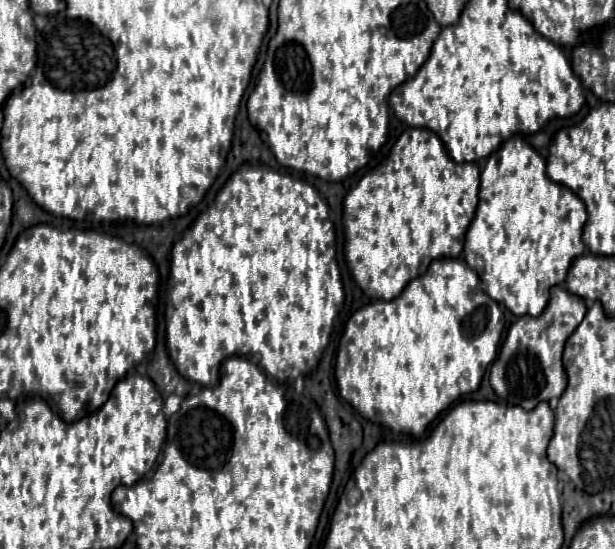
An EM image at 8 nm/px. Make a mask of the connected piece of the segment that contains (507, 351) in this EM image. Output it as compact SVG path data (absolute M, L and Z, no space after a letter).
M553 286L549 292L551 292L551 298L541 316L533 318L533 316L525 314L509 326L507 336L499 348L499 354L489 368L489 380L491 380L491 386L497 392L497 396L507 404L519 404L525 410L533 410L539 402L559 398L563 394L563 390L567 386L567 374L565 374L565 368L561 362L561 352L565 346L565 340L571 336L571 330L575 330L575 326L579 326L579 322L583 320L585 312L587 312L585 300L577 294L571 294L565 286Z

